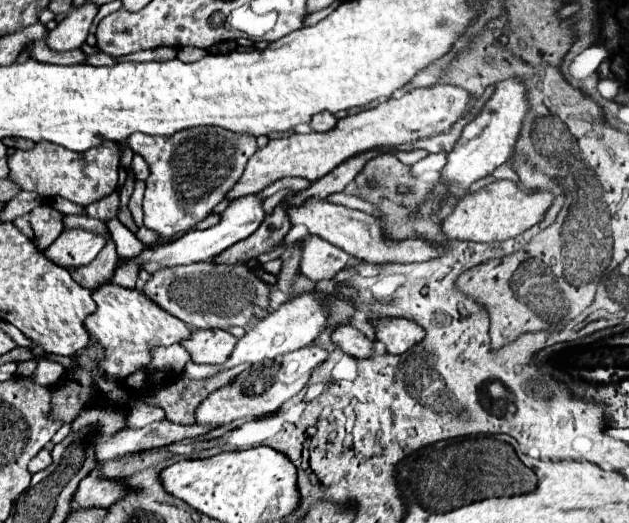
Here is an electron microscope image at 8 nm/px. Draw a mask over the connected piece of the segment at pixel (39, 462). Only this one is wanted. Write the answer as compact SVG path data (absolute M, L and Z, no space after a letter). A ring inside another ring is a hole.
M42 449L32 461L30 461L30 465L28 465L28 471L30 473L36 473L36 471L42 471L42 469L46 469L48 465L52 463L52 455L50 455L50 449Z

